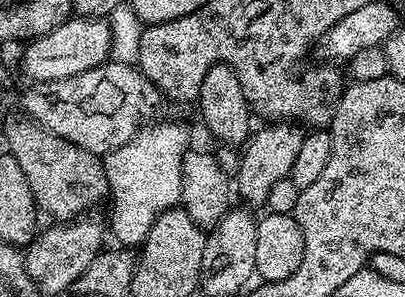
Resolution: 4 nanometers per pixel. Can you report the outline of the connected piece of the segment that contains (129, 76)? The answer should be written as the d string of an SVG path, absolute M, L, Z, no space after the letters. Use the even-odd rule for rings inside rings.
M108 61L99 67L89 69L85 73L77 73L77 77L65 77L61 81L32 82L29 89L31 95L26 94L27 107L34 111L47 126L51 127L53 134L59 131L57 137L73 140L73 145L85 149L89 153L104 157L119 146L125 145L134 137L137 129L141 128L152 118L155 106L161 100L160 92L155 90L143 76L138 66L130 63L116 63Z

